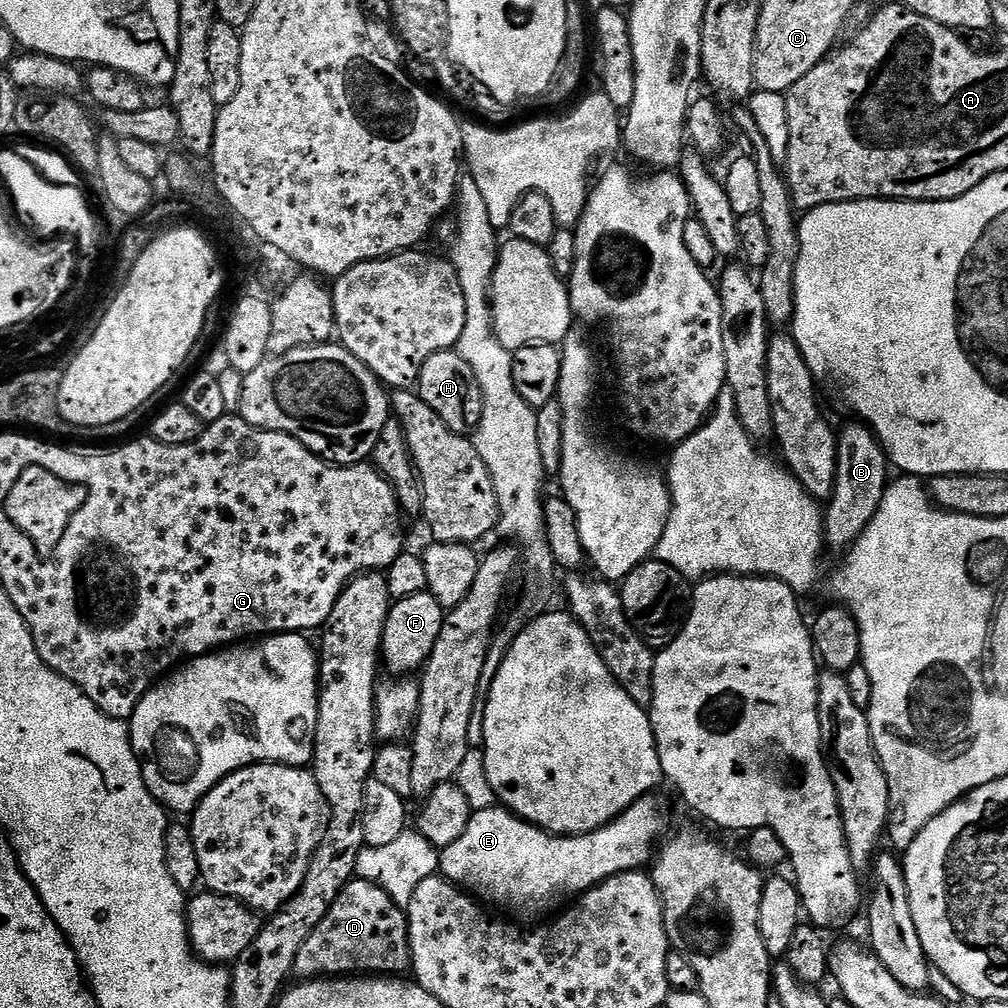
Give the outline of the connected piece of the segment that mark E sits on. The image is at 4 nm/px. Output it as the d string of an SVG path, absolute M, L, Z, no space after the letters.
M649 794L636 800L615 820L581 836L553 836L552 833L544 832L538 826L526 823L522 817L516 816L503 806L473 811L460 837L450 847L441 851L439 875L445 880L451 880L453 884L463 888L473 897L489 896L498 907L505 908L509 912L507 913L509 917L517 921L539 921L563 909L569 902L583 896L606 878L619 872L635 872L649 863L654 845L657 843L656 835L664 824L660 804L654 797L655 795Z

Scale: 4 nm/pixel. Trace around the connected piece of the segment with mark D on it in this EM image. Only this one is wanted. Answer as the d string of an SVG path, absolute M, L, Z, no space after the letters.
M353 878L345 883L338 898L330 906L326 918L312 928L310 938L298 950L294 972L301 981L317 978L352 978L357 974L404 974L411 969L412 955L408 942L408 918L405 909L396 905L394 898L369 880Z

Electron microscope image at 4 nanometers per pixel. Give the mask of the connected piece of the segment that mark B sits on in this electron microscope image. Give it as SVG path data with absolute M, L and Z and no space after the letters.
M851 422L844 429L839 429L836 438L836 485L832 491L832 499L827 501L824 518L824 538L829 549L847 550L860 537L862 530L874 518L878 506L884 497L884 490L890 483L890 461L884 453L884 447L876 438L876 433L863 422Z

